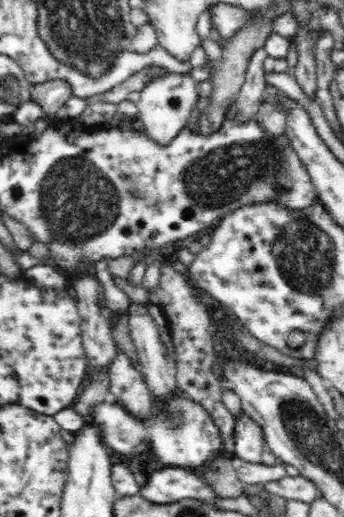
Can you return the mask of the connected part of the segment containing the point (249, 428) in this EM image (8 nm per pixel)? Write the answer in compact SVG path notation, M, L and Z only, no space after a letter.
M245 411L234 418L234 446L231 455L249 463L261 463L267 443L259 424Z

